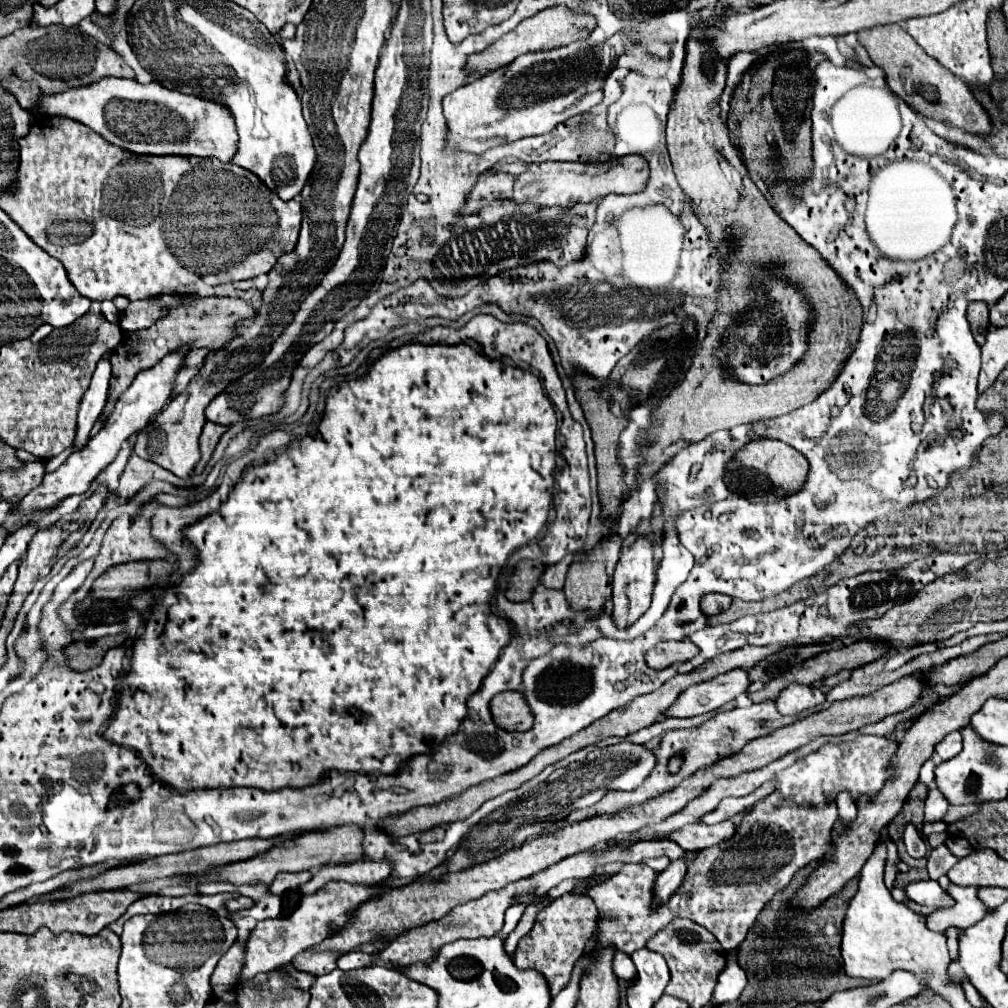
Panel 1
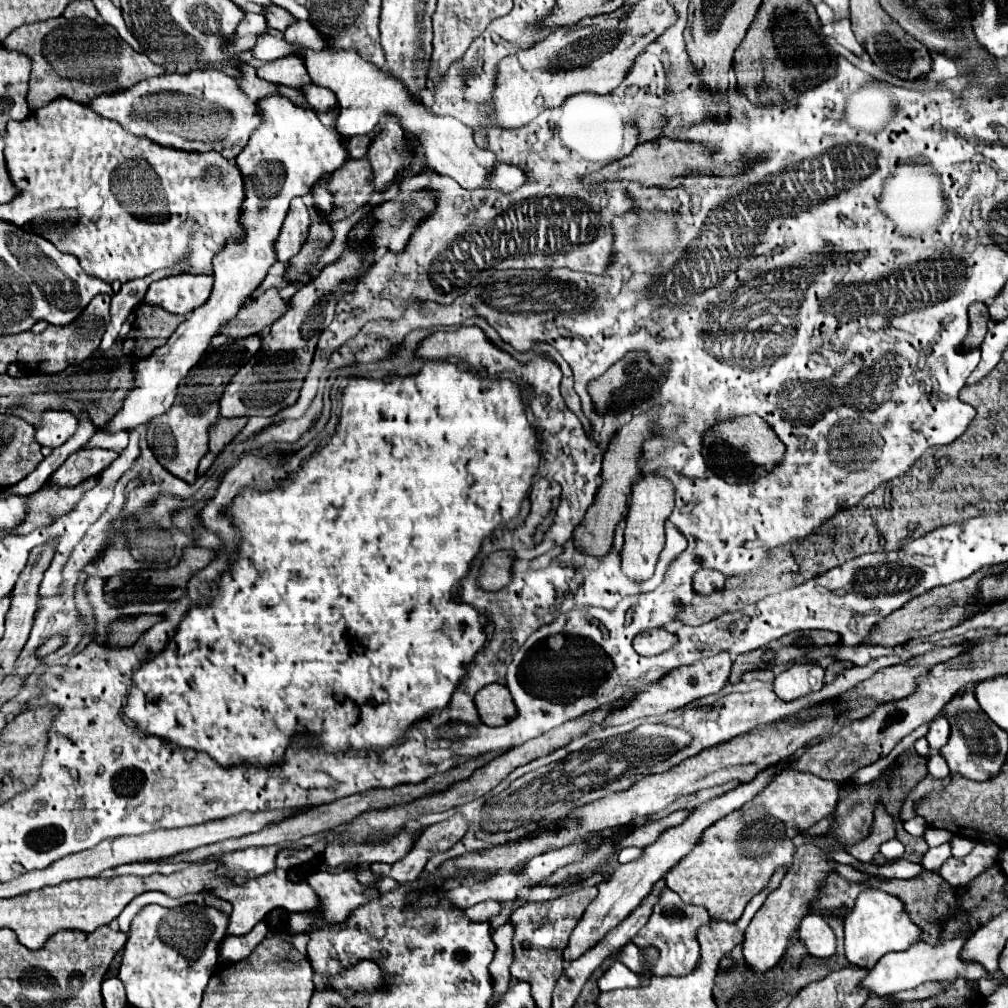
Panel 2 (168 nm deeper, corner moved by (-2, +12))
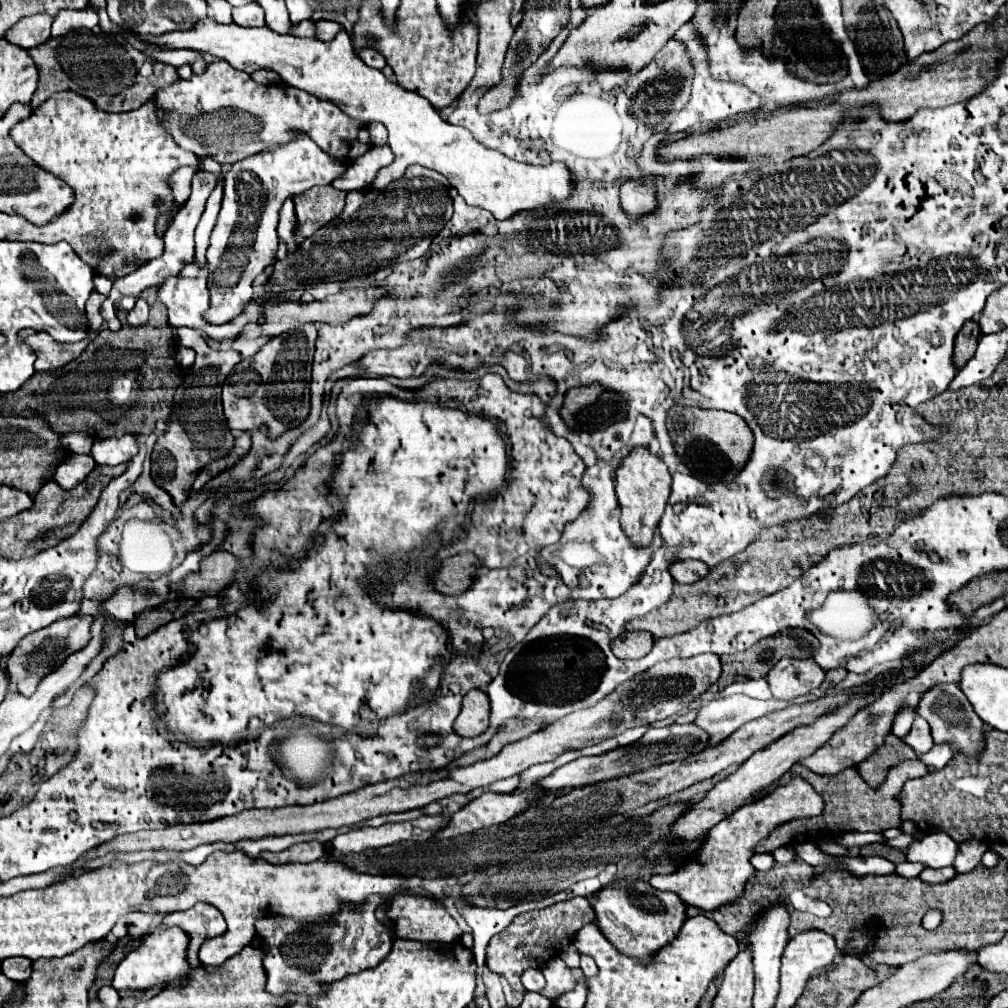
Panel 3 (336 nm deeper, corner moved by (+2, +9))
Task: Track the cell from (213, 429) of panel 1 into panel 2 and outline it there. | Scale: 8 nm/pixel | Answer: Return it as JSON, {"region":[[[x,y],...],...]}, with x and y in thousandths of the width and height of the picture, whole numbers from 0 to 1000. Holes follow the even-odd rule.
{"region":[[[235,414],[235,416],[217,416],[217,420],[211,424],[209,432],[207,432],[207,449],[203,451],[203,455],[199,455],[197,459],[197,471],[203,471],[205,465],[211,461],[213,453],[223,445],[225,439],[229,439],[239,426],[245,422],[245,414]]]}

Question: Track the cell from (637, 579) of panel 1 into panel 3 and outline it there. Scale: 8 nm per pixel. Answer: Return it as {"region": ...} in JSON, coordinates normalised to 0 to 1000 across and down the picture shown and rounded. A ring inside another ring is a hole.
{"region":[[[630,444],[610,470],[610,488],[616,502],[616,524],[622,534],[628,536],[630,542],[644,542],[666,490],[666,470],[660,458],[646,446]]]}

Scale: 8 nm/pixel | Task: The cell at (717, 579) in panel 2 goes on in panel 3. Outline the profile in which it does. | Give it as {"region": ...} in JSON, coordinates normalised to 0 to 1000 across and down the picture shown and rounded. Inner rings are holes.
{"region":[[[678,556],[668,560],[664,565],[670,577],[674,579],[688,579],[699,573],[699,569],[703,569],[703,562],[699,562],[699,558],[693,558],[693,556]]]}

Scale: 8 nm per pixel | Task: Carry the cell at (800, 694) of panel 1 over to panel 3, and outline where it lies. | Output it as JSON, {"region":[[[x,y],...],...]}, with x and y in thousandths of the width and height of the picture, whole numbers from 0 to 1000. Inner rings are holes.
{"region":[[[775,653],[761,669],[765,688],[771,694],[787,694],[791,690],[803,688],[813,683],[816,673],[818,665],[813,663],[807,655],[789,653]]]}

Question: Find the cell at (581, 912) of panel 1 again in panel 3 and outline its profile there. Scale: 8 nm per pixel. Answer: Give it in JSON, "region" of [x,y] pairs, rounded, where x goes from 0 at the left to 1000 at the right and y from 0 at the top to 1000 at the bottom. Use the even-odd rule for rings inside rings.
{"region":[[[578,889],[566,891],[563,895],[553,895],[539,903],[527,903],[521,907],[515,907],[497,927],[491,927],[483,938],[483,958],[485,962],[497,966],[509,982],[523,984],[517,976],[517,968],[523,960],[537,960],[543,952],[547,952],[551,946],[555,946],[555,937],[566,937],[572,923],[576,923],[580,917],[588,915],[590,907],[586,901],[586,895]]]}

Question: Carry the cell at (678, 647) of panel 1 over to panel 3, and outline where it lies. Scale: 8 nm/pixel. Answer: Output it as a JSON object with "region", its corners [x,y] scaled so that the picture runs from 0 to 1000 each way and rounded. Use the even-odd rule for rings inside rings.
{"region":[[[618,627],[612,635],[608,635],[606,643],[608,649],[616,655],[626,655],[626,653],[638,653],[644,645],[648,645],[648,631],[644,627]]]}

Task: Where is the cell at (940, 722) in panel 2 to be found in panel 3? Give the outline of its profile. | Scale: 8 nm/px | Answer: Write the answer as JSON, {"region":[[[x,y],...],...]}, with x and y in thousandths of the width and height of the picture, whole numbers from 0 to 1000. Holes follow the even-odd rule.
{"region":[[[910,710],[906,716],[906,722],[902,726],[902,730],[898,732],[898,736],[910,746],[910,748],[918,748],[926,742],[926,732],[924,732],[924,724],[922,718],[918,716],[918,712]]]}

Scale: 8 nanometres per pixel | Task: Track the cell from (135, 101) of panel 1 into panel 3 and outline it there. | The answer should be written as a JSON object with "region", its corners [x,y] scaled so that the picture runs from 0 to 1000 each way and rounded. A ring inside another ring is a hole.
{"region":[[[219,60],[207,63],[207,69],[203,69],[203,73],[191,73],[188,79],[172,81],[168,89],[156,89],[150,101],[156,105],[156,117],[164,121],[164,129],[168,129],[168,135],[174,141],[182,139],[178,145],[182,149],[197,153],[199,157],[203,157],[205,147],[197,141],[197,137],[191,135],[189,115],[195,111],[209,113],[213,109],[243,109],[245,113],[249,113],[257,123],[255,137],[263,143],[279,143],[285,139],[285,133],[289,129],[299,129],[307,133],[316,147],[338,159],[352,159],[368,147],[364,125],[348,119],[334,105],[330,105],[330,101],[316,99],[314,95],[303,89],[295,89],[293,85],[283,85],[283,81],[255,83],[249,79],[247,73],[243,73],[241,69],[231,69],[227,62]]]}

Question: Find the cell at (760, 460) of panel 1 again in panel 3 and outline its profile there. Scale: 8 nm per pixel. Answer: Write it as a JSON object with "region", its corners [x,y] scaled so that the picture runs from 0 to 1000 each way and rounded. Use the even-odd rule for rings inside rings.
{"region":[[[668,403],[662,419],[668,419],[668,431],[672,431],[670,446],[688,468],[701,480],[727,478],[733,466],[743,458],[743,450],[747,446],[747,429],[739,423],[739,417],[727,409],[717,407],[697,407],[684,403]]]}

